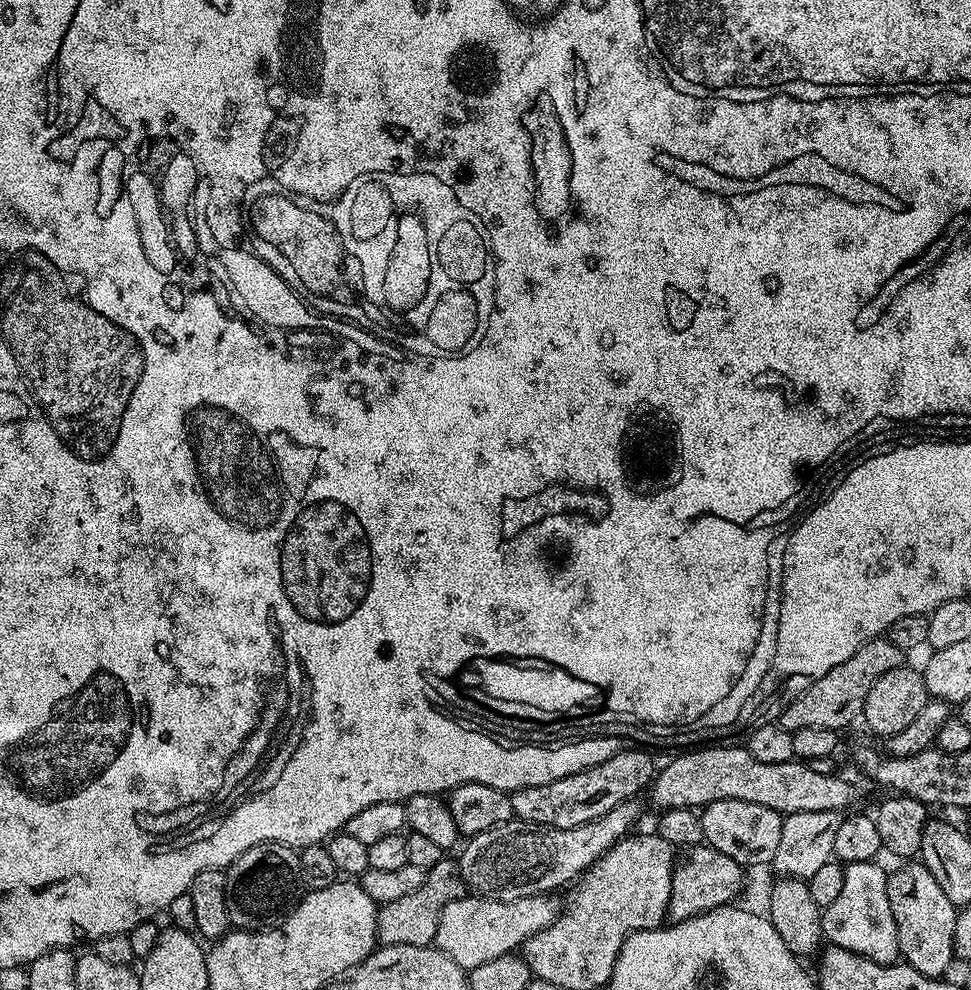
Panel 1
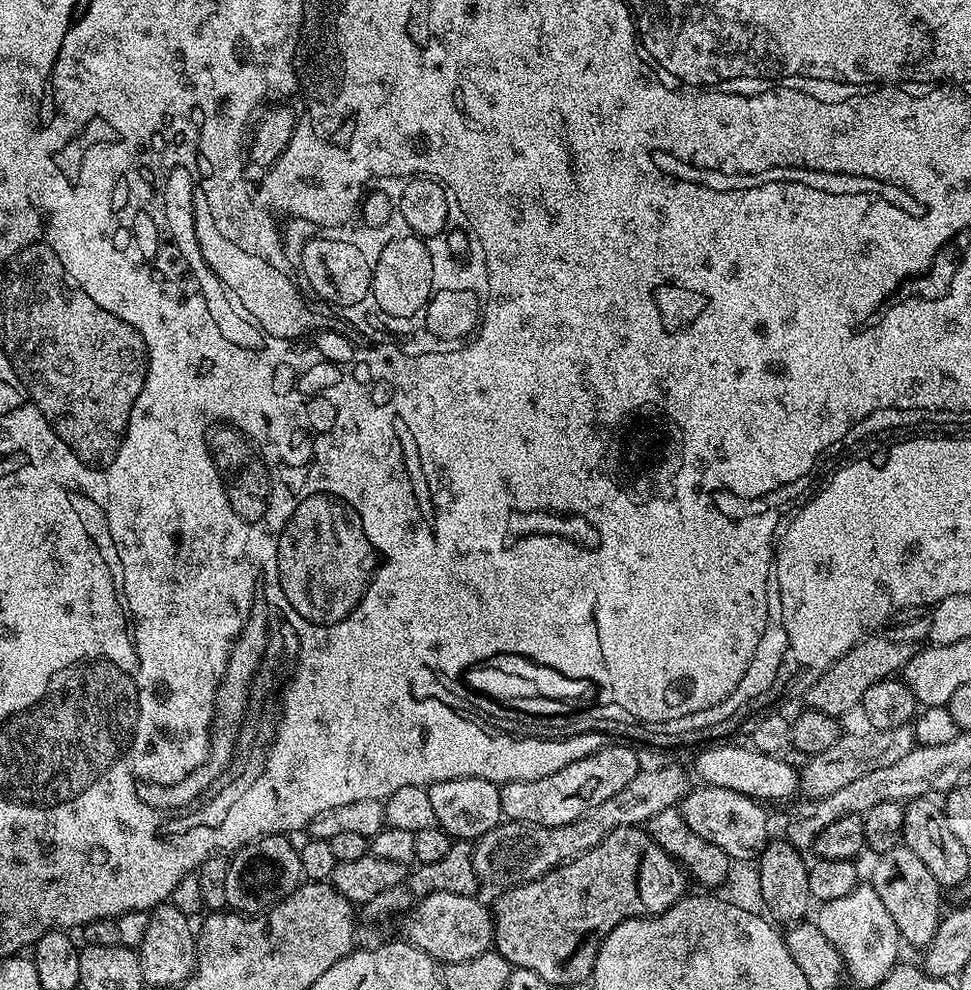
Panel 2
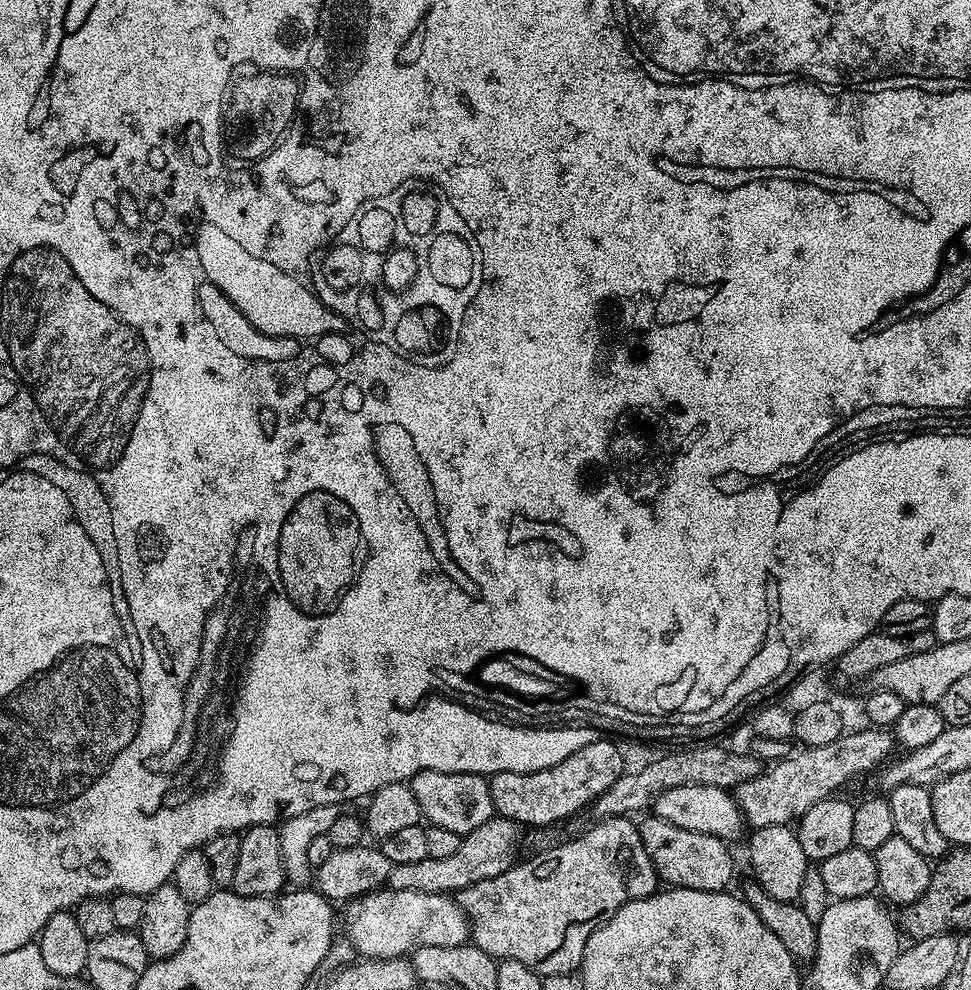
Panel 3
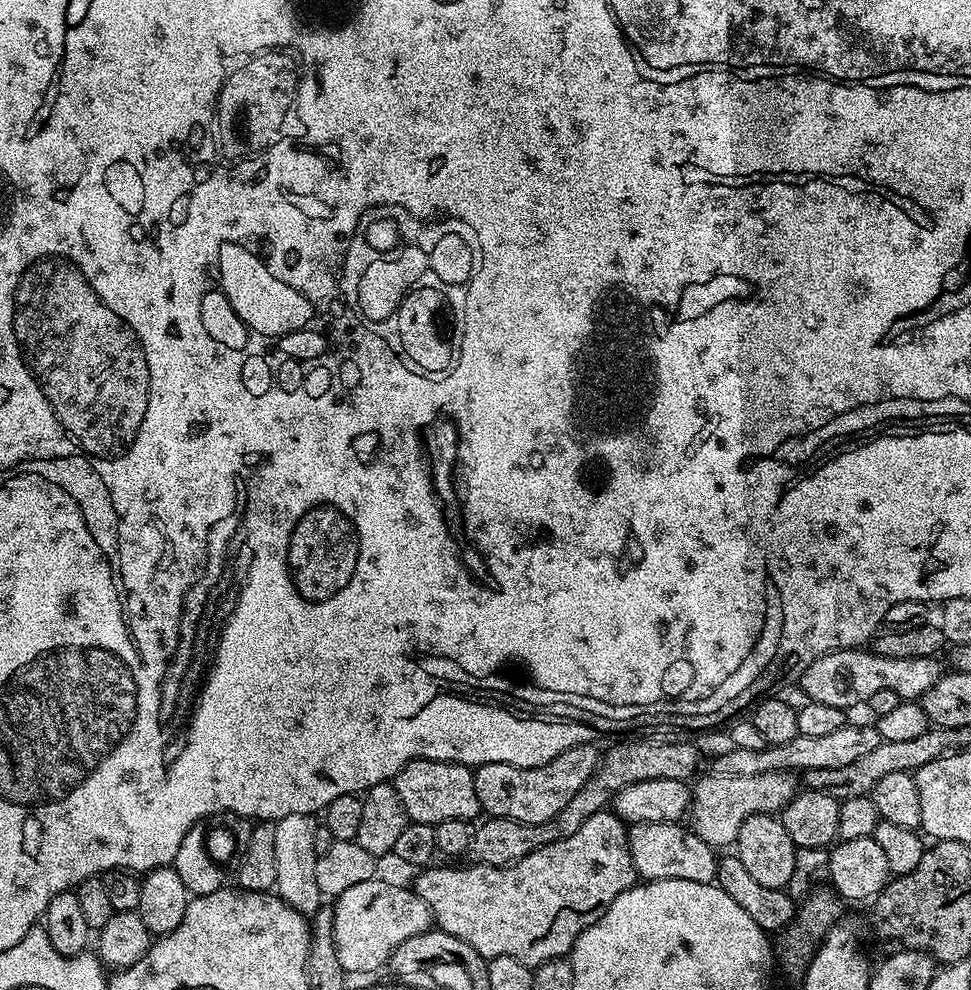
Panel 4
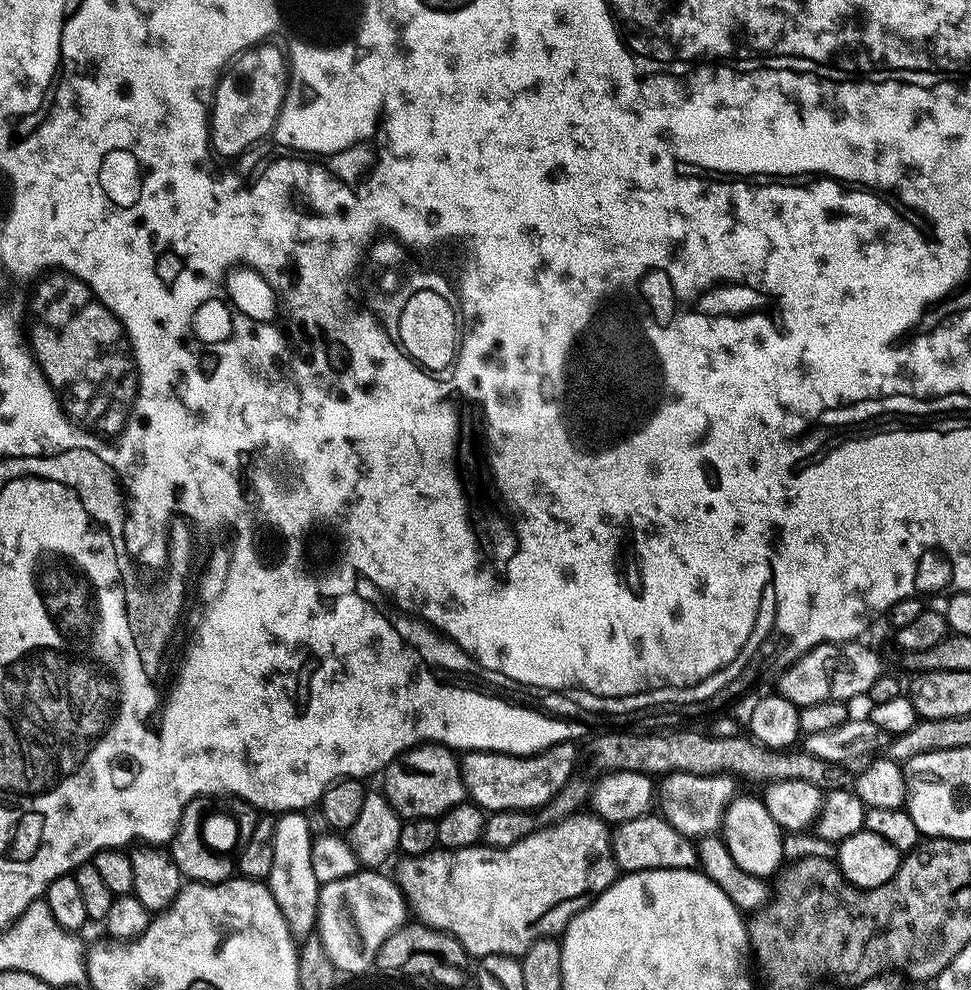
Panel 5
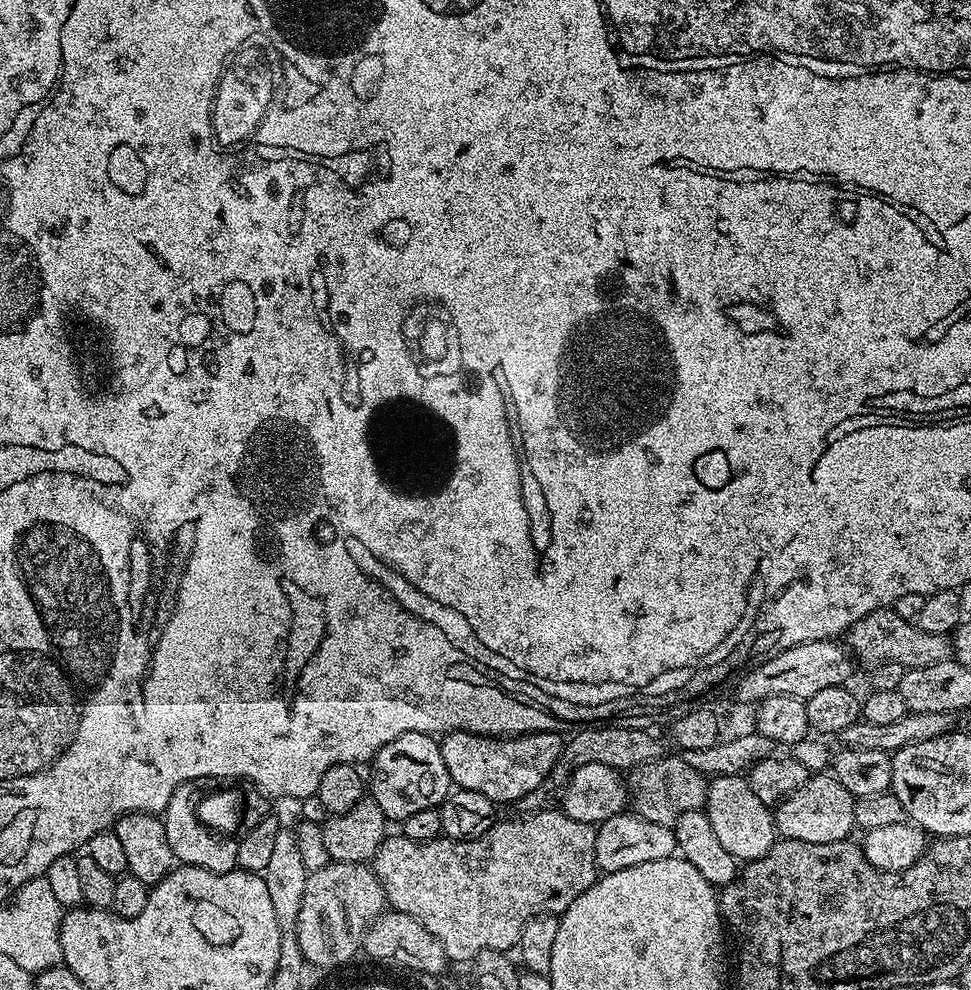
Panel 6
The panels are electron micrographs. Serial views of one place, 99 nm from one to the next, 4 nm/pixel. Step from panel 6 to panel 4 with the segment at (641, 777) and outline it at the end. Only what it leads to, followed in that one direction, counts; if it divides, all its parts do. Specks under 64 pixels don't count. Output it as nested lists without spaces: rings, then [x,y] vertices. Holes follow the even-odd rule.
[[[791,772],[741,776],[707,775],[694,784],[694,795],[690,805],[690,828],[698,834],[698,838],[702,838],[702,842],[717,850],[724,850],[727,844],[728,847],[735,845],[743,820],[751,816],[779,814],[798,795],[798,780]]]

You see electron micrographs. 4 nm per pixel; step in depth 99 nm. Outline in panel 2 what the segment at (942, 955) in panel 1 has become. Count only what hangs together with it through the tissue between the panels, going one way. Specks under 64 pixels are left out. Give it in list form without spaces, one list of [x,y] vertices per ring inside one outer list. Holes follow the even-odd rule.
[[[903,846],[881,852],[875,857],[876,865],[872,868],[870,883],[882,898],[890,918],[894,918],[894,926],[898,926],[901,941],[905,945],[913,944],[917,950],[923,949],[934,938],[942,919],[940,912],[940,892],[942,886],[930,874],[930,869],[914,854],[914,850]]]

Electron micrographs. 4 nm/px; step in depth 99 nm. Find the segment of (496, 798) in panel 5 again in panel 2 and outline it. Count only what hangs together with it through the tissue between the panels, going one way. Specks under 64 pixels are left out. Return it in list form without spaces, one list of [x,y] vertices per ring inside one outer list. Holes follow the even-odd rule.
[[[627,744],[610,745],[600,751],[570,762],[564,769],[537,780],[515,780],[499,785],[500,814],[505,821],[538,826],[562,826],[582,818],[594,806],[614,798],[630,778],[642,770],[642,763],[636,757],[637,749]]]

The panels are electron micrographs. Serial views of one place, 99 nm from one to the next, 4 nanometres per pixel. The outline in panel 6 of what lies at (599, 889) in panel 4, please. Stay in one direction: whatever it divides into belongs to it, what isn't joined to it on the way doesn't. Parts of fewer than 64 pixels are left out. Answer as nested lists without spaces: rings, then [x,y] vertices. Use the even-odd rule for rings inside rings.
[[[563,810],[532,811],[516,820],[497,819],[486,834],[473,840],[441,838],[430,842],[414,842],[403,834],[389,835],[374,857],[374,871],[384,891],[385,901],[395,911],[410,914],[446,950],[449,961],[475,961],[482,950],[508,952],[520,943],[522,926],[532,916],[546,916],[566,911],[570,902],[598,879],[594,858],[596,828],[570,818]]]

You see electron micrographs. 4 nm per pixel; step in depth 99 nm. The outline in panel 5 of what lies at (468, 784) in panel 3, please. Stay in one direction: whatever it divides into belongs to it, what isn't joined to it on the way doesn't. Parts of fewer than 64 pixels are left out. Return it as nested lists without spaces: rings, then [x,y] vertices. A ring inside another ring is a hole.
[[[429,742],[406,749],[401,756],[395,756],[389,762],[382,773],[382,779],[385,798],[404,820],[438,818],[455,804],[465,803],[466,800],[457,753],[443,744]]]

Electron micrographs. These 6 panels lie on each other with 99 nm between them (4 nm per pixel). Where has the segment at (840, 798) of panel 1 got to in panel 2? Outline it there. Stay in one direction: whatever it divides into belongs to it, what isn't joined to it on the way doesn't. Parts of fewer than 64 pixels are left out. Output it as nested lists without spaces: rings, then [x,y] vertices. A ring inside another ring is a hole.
[[[725,743],[721,746],[708,746],[696,760],[696,770],[705,785],[722,786],[726,790],[734,790],[738,794],[746,794],[753,799],[784,800],[798,790],[798,772],[791,768],[781,757],[767,752],[758,752],[755,747],[735,748]]]

